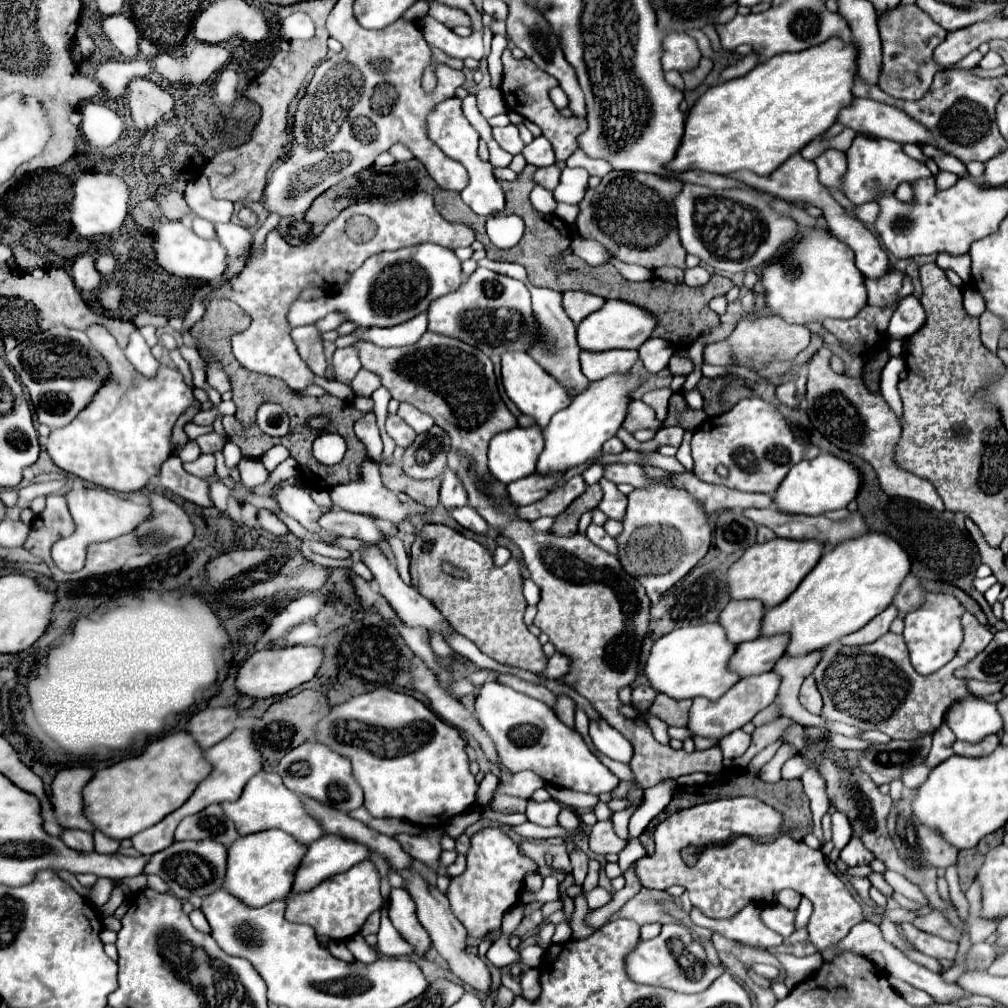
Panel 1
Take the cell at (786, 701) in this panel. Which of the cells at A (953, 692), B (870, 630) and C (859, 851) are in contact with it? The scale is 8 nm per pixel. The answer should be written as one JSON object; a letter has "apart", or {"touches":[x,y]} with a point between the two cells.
{"A":{"touches":[819,662]},"B":"apart","C":"apart"}

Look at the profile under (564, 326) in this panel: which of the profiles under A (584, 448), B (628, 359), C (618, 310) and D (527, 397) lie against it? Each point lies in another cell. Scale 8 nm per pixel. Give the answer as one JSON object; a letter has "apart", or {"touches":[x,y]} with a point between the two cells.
{"A":{"touches":[582,390]},"B":{"touches":[580,367]},"C":{"touches":[576,338]},"D":{"touches":[550,374]}}

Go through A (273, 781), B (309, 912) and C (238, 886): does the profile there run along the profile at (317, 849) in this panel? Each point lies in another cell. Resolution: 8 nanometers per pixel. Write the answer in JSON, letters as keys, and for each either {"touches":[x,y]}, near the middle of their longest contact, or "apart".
{"A":{"touches":[315,839]},"B":{"touches":[330,876]},"C":{"touches":[298,867]}}

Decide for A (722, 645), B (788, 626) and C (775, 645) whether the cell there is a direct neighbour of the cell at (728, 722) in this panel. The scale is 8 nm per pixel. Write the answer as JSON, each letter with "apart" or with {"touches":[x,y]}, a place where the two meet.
{"A":{"touches":[720,696]},"B":"apart","C":{"touches":[757,673]}}

